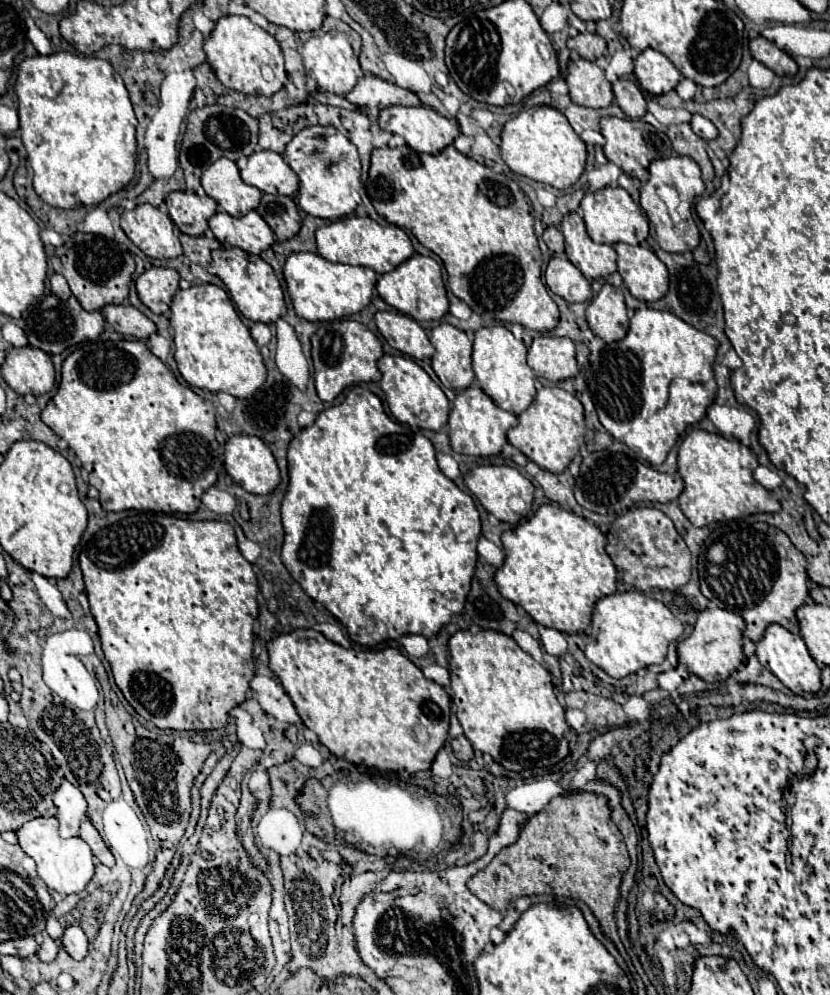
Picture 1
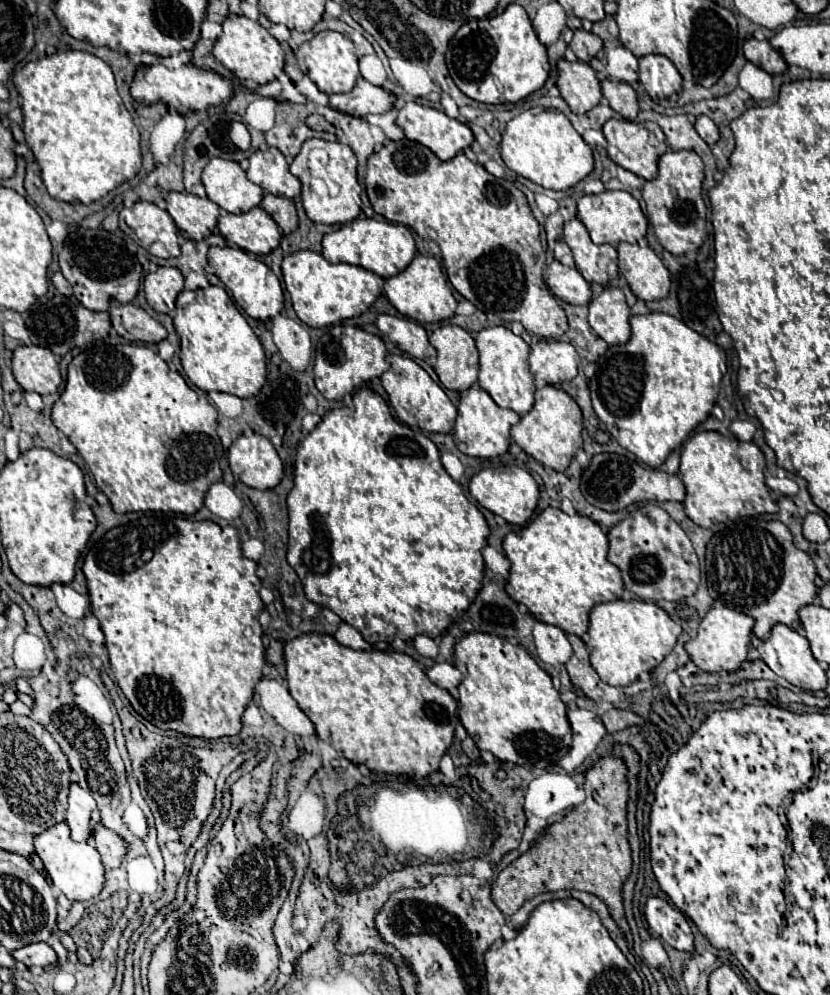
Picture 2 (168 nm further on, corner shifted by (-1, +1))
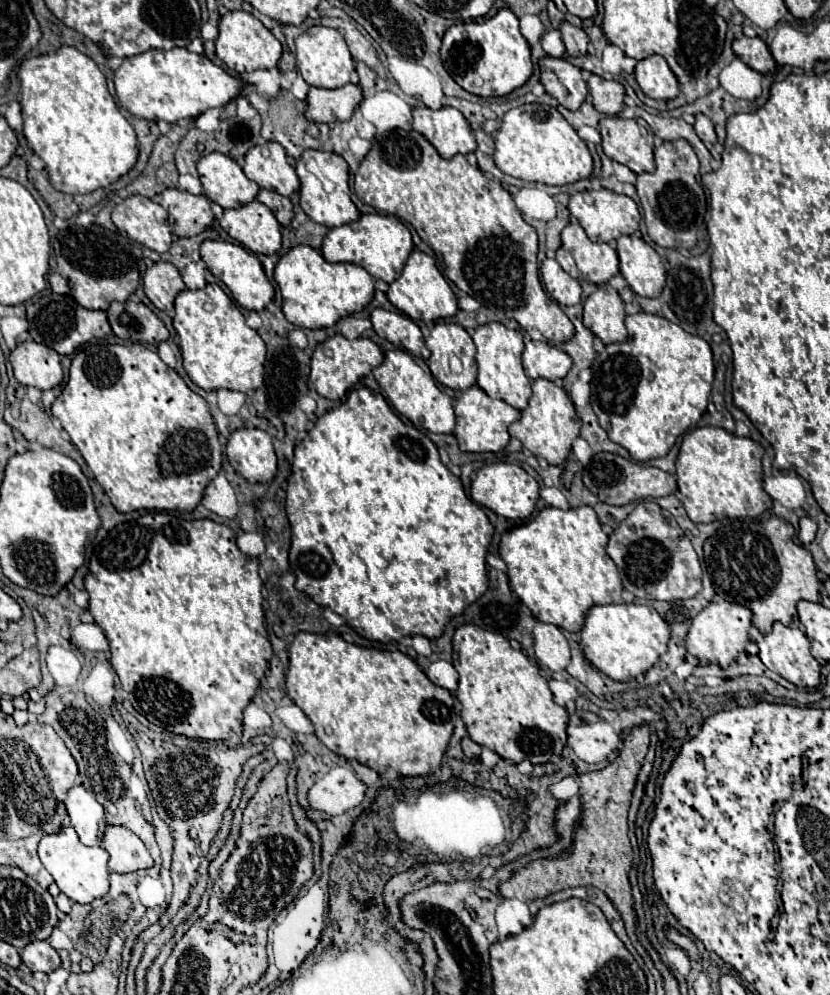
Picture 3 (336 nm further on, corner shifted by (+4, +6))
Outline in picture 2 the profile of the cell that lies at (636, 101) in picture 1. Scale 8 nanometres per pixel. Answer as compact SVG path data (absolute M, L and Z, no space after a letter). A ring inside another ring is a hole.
M602 80L602 92L604 98L610 102L612 110L616 110L626 120L636 120L640 106L638 106L636 90L630 84L616 80Z

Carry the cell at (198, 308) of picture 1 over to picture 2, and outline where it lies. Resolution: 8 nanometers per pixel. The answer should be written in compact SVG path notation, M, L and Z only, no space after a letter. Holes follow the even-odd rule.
M220 286L184 290L176 300L174 326L180 336L180 360L186 376L204 392L226 392L238 398L256 396L266 382L266 356L258 336Z

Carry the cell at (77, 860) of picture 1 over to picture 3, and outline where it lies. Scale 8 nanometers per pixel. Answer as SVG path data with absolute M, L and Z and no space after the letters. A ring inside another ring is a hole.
M73 827L61 829L55 835L45 835L39 843L39 857L45 869L55 879L57 887L75 903L93 903L109 891L109 853L103 847L83 845Z

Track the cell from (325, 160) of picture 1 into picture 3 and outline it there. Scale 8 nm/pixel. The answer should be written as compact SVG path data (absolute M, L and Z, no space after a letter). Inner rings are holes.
M305 151L305 155L297 161L295 171L301 179L301 207L307 213L309 219L313 219L319 225L325 227L339 227L351 221L357 221L361 217L359 209L355 207L355 203L351 201L351 191L349 191L349 169L347 163L341 155L335 153L325 153L325 151ZM315 161L319 171L311 173L307 169L307 163Z

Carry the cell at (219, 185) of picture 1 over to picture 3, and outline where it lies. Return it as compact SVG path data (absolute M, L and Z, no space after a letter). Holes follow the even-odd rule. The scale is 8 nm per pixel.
M209 153L201 157L197 171L203 183L203 193L223 209L239 209L253 201L259 193L259 187L245 177L237 161L223 153Z

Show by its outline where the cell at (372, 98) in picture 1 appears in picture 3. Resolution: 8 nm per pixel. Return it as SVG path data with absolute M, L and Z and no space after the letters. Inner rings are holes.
M343 85L339 89L309 87L305 99L305 119L311 123L333 123L347 121L355 107L361 103L363 93L359 85Z

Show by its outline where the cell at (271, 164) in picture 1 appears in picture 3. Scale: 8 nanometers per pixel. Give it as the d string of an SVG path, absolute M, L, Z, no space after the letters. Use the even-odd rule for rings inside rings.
M265 143L249 149L243 173L261 189L277 191L285 197L301 187L295 169L287 161L287 153L279 143Z

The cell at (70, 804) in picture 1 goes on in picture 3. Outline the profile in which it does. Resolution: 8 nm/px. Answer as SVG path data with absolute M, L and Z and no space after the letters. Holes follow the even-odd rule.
M77 785L69 789L65 807L81 843L89 847L97 847L101 841L101 835L99 835L101 827L107 825L107 821L103 815L103 807L97 803L93 793L89 793L83 785Z

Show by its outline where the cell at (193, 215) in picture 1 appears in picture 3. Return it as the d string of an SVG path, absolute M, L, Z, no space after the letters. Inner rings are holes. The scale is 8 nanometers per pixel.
M165 189L161 193L161 205L169 211L171 231L177 237L195 237L211 227L215 219L211 201L205 195L191 195L181 189Z

